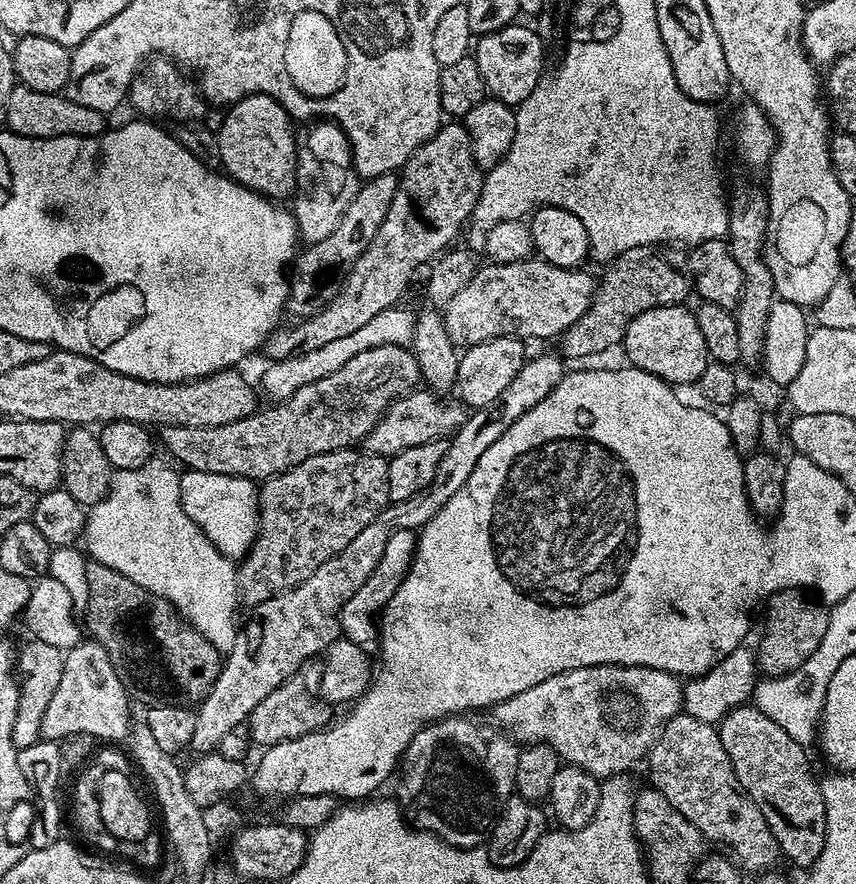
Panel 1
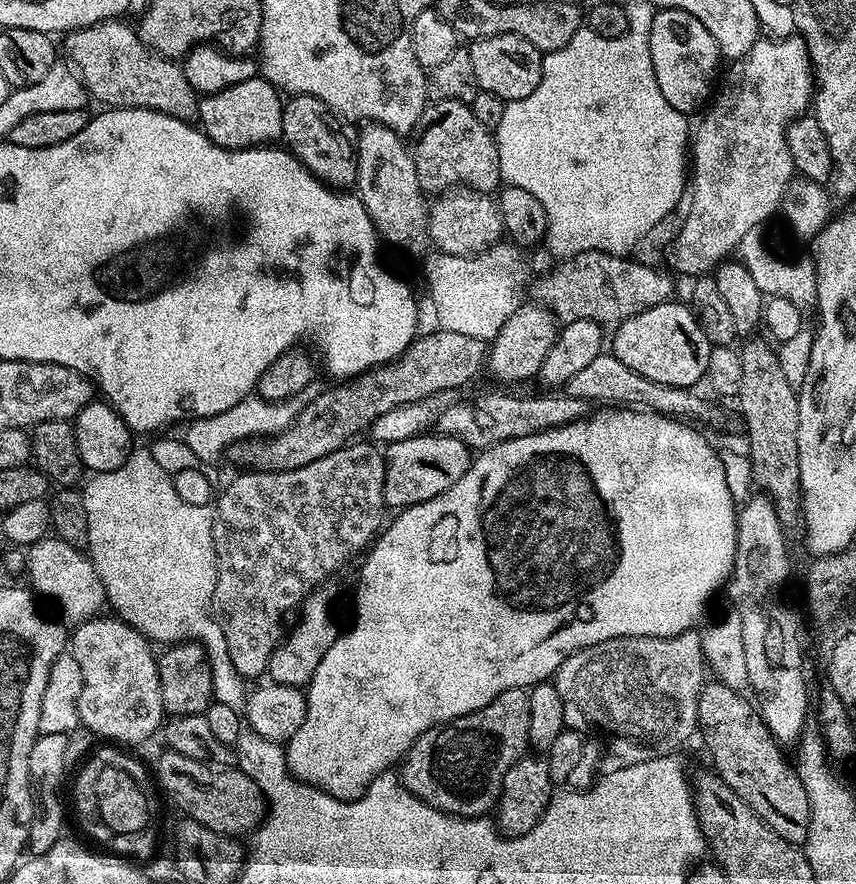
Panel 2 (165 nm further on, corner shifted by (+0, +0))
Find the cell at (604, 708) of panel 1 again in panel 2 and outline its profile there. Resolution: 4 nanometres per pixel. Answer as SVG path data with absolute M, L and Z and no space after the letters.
M693 630L677 636L619 636L598 646L590 646L567 656L557 670L554 683L562 694L565 725L573 732L605 732L608 753L604 756L604 772L622 770L650 758L679 753L680 747L697 731L699 694L706 683L706 657L700 641L701 633Z

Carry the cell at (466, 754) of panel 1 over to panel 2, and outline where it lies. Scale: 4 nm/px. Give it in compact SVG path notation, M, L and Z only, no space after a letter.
M523 688L506 690L482 710L426 730L402 761L404 788L451 816L484 818L497 807L500 787L514 762L529 751L530 702Z

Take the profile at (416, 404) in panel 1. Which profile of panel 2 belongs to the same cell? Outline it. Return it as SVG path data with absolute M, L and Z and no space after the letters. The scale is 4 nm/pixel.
M490 392L486 396L476 396L469 404L457 402L442 410L434 428L441 436L454 436L472 450L492 448L514 438L526 438L530 434L545 432L551 428L561 428L575 420L589 415L589 401L561 396L510 396L504 392Z

